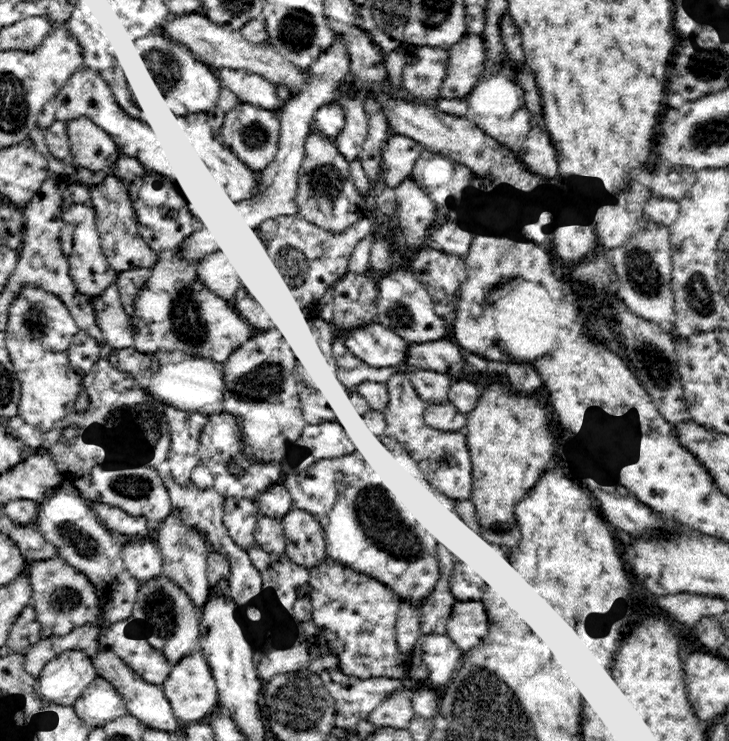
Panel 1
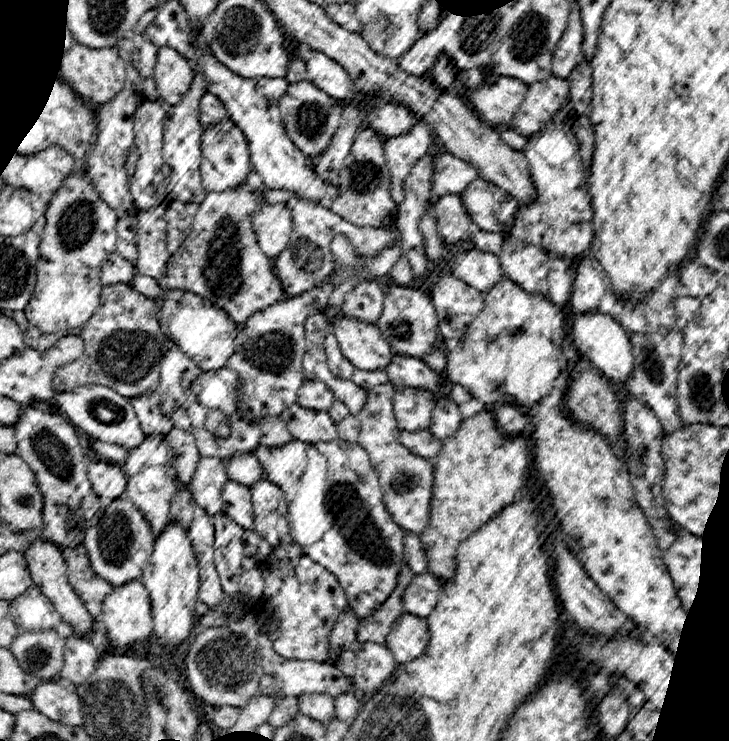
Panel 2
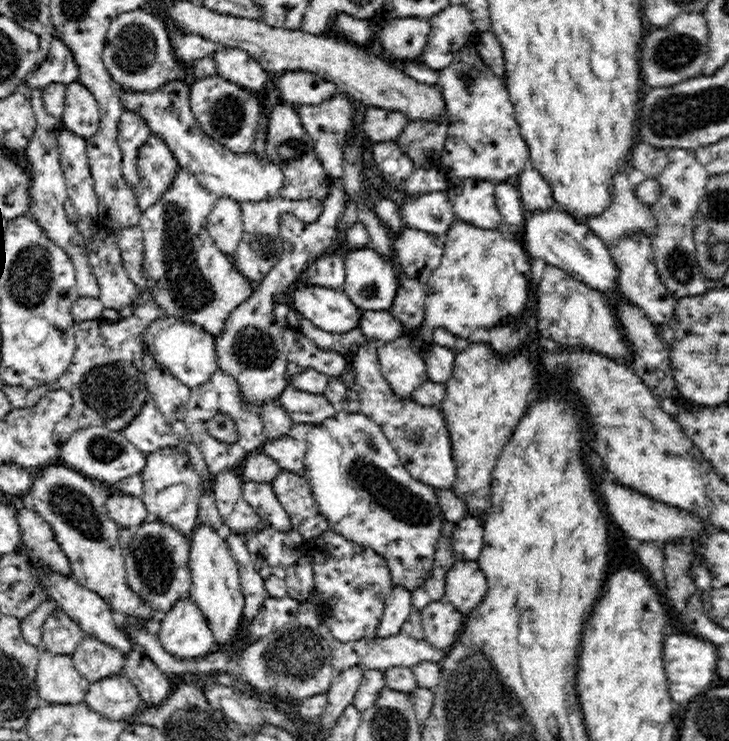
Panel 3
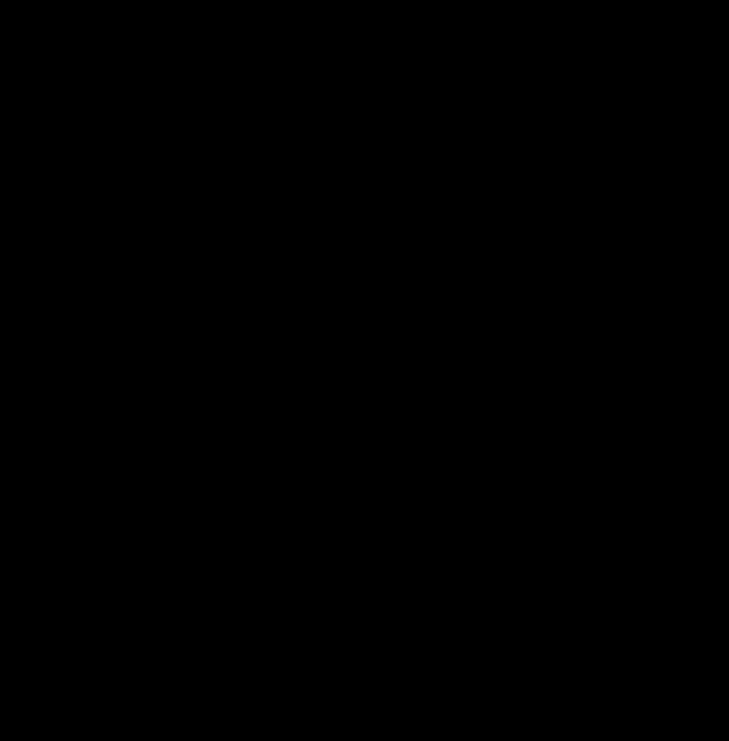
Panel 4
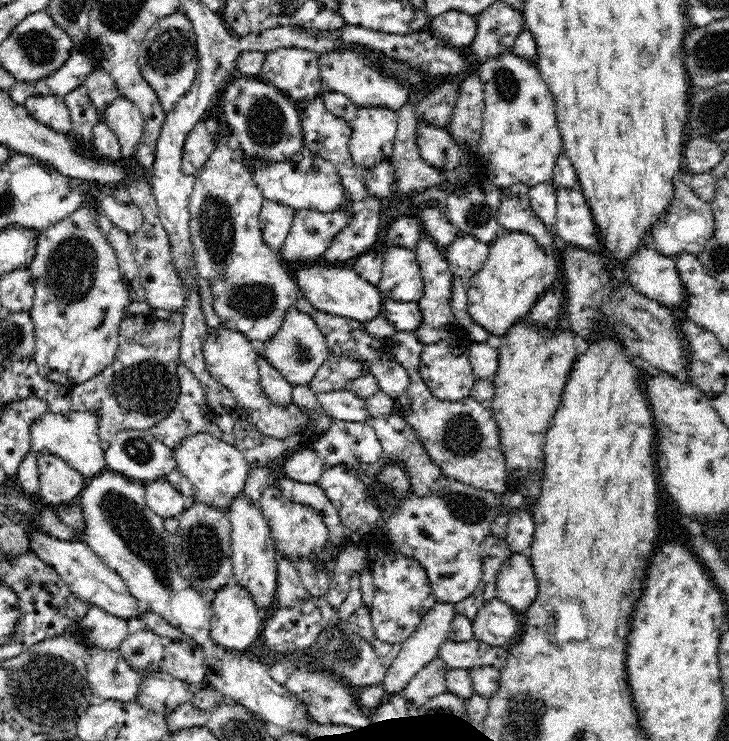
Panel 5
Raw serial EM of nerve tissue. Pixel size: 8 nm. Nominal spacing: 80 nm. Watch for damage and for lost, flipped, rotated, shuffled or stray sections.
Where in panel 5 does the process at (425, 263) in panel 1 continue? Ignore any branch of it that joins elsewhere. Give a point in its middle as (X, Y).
(466, 256)

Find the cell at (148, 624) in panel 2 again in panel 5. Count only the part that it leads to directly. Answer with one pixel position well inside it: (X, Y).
(237, 623)

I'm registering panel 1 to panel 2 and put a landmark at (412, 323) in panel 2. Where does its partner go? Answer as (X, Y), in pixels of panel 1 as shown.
(404, 307)

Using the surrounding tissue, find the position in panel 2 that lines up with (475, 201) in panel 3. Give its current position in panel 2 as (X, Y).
(524, 271)

